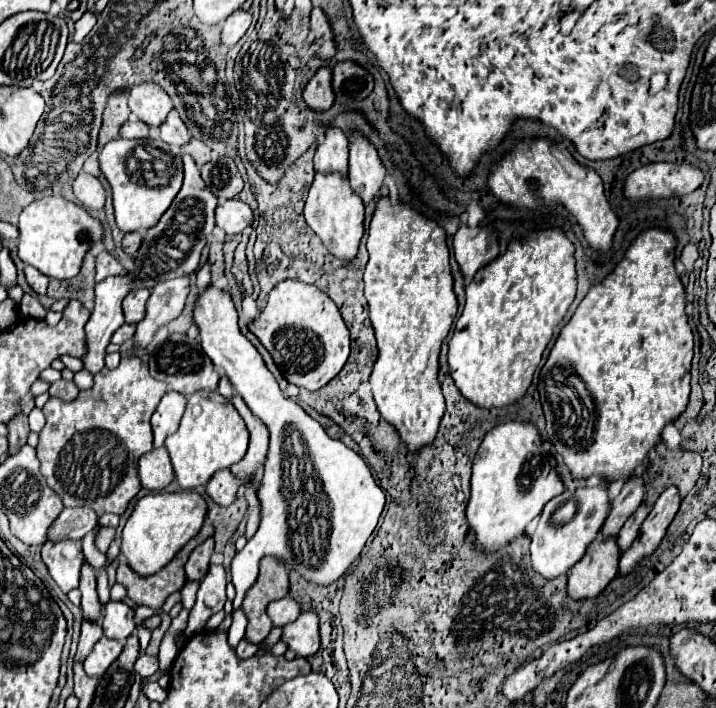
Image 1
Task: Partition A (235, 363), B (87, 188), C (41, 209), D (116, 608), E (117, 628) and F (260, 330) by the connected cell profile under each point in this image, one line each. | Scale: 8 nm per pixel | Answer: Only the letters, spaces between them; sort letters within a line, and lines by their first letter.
A
B
C
D E
F

